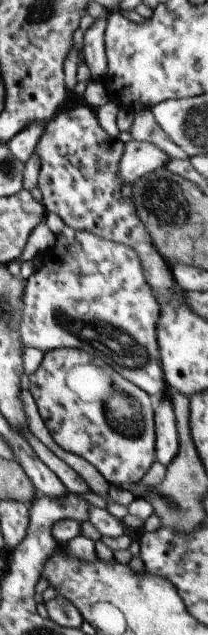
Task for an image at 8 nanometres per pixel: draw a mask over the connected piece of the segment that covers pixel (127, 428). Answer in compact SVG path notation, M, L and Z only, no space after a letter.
M62 347L43 353L42 362L25 377L25 383L52 440L62 450L92 464L109 486L128 488L136 485L155 461L153 398L115 373L100 358L83 350Z

